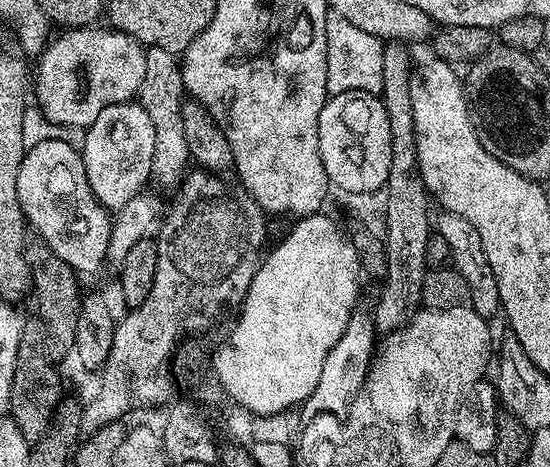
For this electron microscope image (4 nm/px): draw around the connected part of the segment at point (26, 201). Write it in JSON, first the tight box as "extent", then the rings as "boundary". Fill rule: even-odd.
{"extent":[17,139,113,275],"boundary":[[[51,139],[28,146],[23,163],[19,167],[17,194],[21,210],[25,212],[26,222],[31,226],[32,232],[34,229],[37,232],[34,234],[44,241],[47,247],[51,247],[51,251],[55,251],[55,255],[59,255],[63,263],[67,263],[81,275],[97,273],[101,264],[106,264],[107,247],[113,230],[111,213],[101,206],[99,199],[93,194],[81,154],[78,149],[71,147],[71,143]]]}

